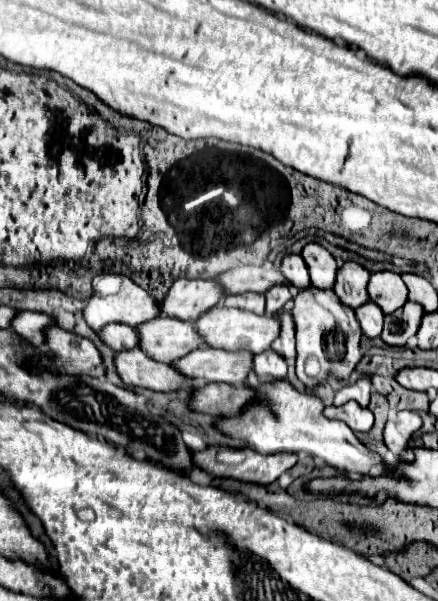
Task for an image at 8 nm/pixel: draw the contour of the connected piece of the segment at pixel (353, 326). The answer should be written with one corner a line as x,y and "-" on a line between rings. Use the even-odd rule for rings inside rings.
308,286
298,290
296,298
294,298
294,308
292,308
292,316
294,316
294,324
296,324
296,350
298,350
298,358
296,358
296,374
298,378
308,386
314,388
318,382
322,382
330,372
336,374
338,378
346,380
350,376
350,372
354,370
354,366
358,364
358,360
362,358
360,354
360,324
354,316
354,310
348,308
346,304
340,302
340,298
336,296
336,292
322,290
316,286
-
308,356
316,356
320,370
316,376
308,376
304,372
304,360

